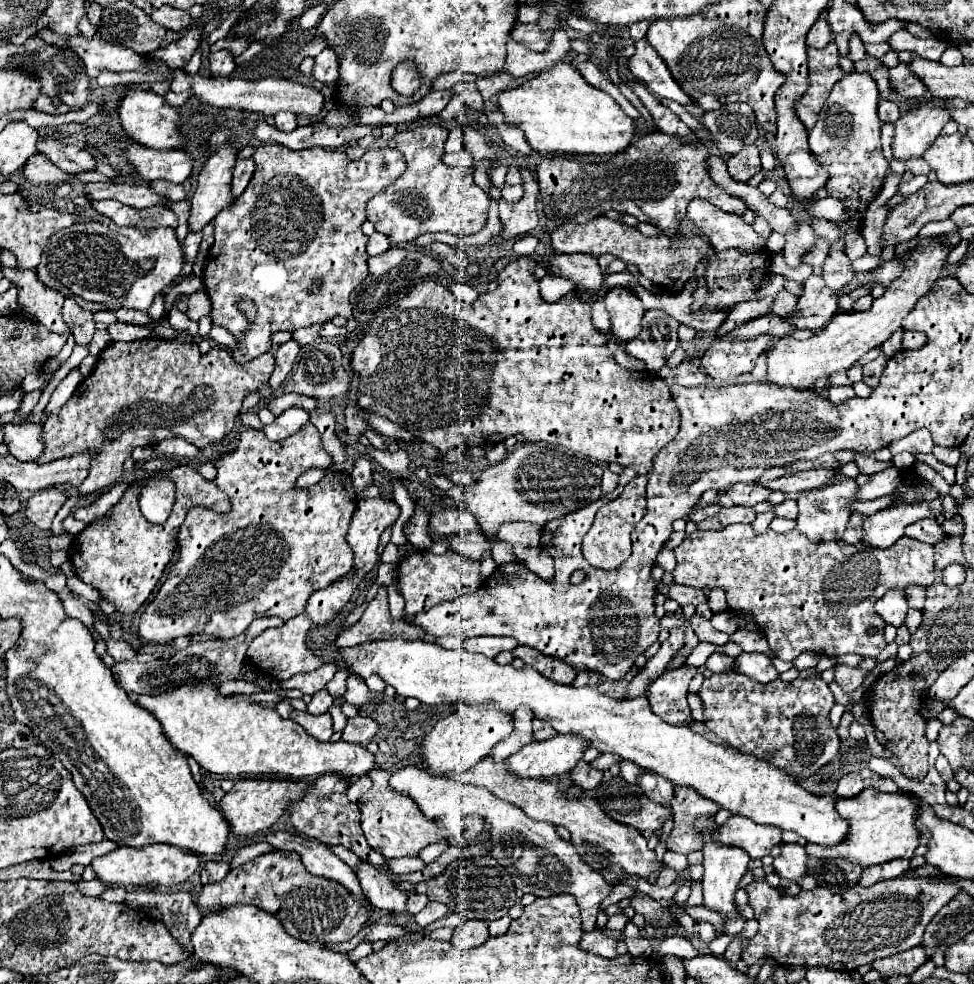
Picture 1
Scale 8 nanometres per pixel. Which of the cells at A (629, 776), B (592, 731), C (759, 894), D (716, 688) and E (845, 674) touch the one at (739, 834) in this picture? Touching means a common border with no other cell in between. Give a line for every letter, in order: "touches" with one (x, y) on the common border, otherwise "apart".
A: apart
B: touches (756, 822)
C: apart
D: apart
E: apart

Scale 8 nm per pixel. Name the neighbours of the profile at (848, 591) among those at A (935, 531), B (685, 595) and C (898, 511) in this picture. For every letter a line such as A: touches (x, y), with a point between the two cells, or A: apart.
A: touches (918, 540)
B: touches (688, 585)
C: touches (884, 548)

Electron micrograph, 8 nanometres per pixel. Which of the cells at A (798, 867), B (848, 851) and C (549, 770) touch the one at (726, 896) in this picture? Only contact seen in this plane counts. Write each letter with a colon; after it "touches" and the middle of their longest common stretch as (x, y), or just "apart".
A: apart
B: apart
C: apart

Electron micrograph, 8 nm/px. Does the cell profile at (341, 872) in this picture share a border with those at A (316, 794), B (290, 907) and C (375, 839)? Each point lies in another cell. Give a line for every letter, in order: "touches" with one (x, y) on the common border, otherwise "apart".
A: touches (313, 839)
B: touches (324, 877)
C: apart

